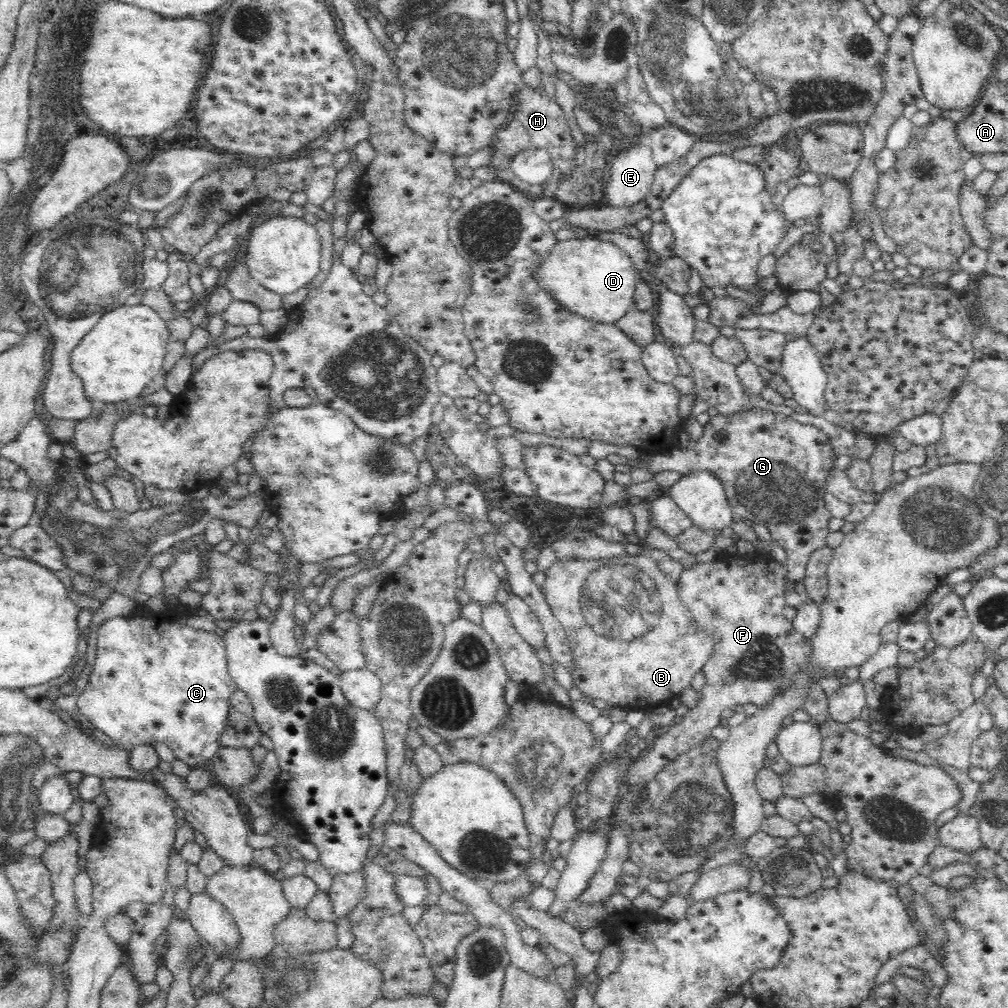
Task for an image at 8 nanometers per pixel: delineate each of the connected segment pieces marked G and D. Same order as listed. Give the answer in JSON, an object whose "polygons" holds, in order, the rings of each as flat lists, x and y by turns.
{"polygons":[[[750,409,736,412,736,414,719,413,704,424,703,435,697,441,690,440,686,448,680,449,678,446,666,448,666,451,653,454,643,461,647,471,652,474,663,470,674,470,682,475,693,471,711,472,723,485,727,503,734,514,769,528,773,540,778,541,787,554,785,560,787,581,798,583,805,577,810,555,827,545,828,520,832,516,825,508,823,494,826,493,827,476,833,469,837,455,829,439,819,428,800,424,781,412]],[[585,236,583,239,559,240,543,259,540,262,540,268,533,274,533,278,566,311,594,321,596,324,615,324,629,310,634,309,634,291,638,271,633,268,633,262,629,256,614,243,592,236]]]}

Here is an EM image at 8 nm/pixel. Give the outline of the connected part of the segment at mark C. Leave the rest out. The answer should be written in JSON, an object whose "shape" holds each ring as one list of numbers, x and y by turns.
{"shape":[[181,602,178,605,164,604,158,611,150,611,143,606,138,606,134,616,114,617,104,622,100,627,95,628,98,632,98,637,96,638,96,660,94,660,94,666,92,673,89,675,88,683,77,698,77,706,79,711,92,723,95,729,109,736,121,749,131,751,139,744,162,742,174,751,177,759,196,768,199,764,212,760,213,756,221,750,220,736,224,734,226,724,228,724,229,698,233,695,234,691,240,688,237,687,237,684,229,675,226,661,226,645,224,645,220,632,206,632,206,630,196,630,196,628,192,629,186,626,186,618,190,616,191,611,191,607,183,605]]}

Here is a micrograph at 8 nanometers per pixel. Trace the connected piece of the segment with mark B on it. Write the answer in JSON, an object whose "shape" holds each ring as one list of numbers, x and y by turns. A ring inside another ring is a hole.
{"shape":[[625,553,621,557,614,556,612,559,605,560,556,560,548,569,544,570,544,573,545,582,541,586,541,590,554,619,560,623,562,630,566,632,568,643,570,643,571,656,574,657,574,672,571,672,573,686,579,688,585,696,604,700,609,706,616,705,631,710,648,710,649,707,663,700,664,702,672,701,685,688,690,687,692,678,704,669,714,652,714,640,706,633,702,625,698,625,693,614,681,602,677,581,664,574,652,557]]}

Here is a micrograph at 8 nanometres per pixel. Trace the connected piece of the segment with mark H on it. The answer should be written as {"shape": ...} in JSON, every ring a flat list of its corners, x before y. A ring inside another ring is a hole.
{"shape":[[524,84,518,88,518,94,514,96,515,104,512,109,512,117,502,128,494,132,492,136,492,148,494,148,494,158,490,162,492,168,496,168,496,174,500,180,508,182,510,187,520,190,528,199,533,202,536,199,549,198,554,199,558,191,560,181,570,177,575,170,575,157,578,144,572,138,571,129,566,120,566,114,556,101,548,97,544,87,530,87],[528,148,542,148,552,157,553,174,549,180,543,184,528,184,512,173,512,160,516,154,528,150]]}

